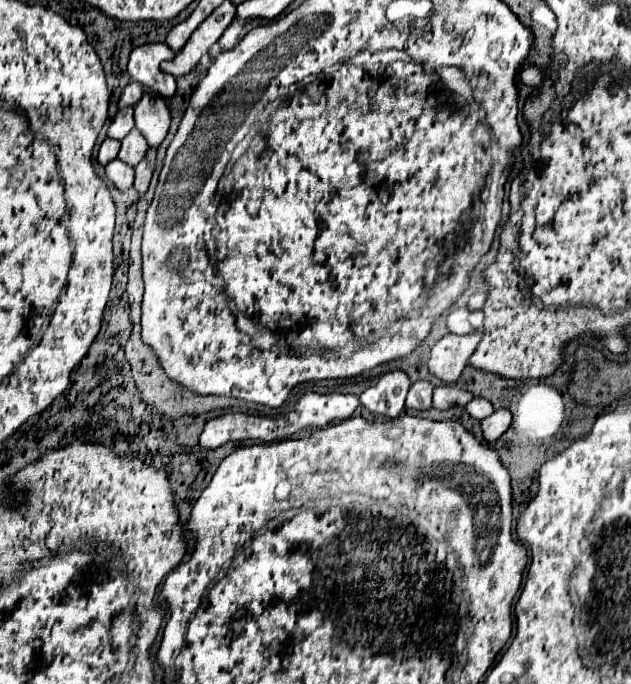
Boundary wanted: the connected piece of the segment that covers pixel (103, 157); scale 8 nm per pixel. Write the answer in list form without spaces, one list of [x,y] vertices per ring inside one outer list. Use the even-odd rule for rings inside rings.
[[[105,139],[101,143],[101,149],[99,149],[99,155],[97,155],[97,161],[101,167],[105,167],[109,161],[113,161],[119,153],[119,141],[111,141],[111,139]]]

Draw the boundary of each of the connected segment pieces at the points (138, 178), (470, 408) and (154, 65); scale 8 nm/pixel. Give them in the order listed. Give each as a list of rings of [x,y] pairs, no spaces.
[[[149,149],[147,155],[143,157],[143,161],[135,167],[135,183],[133,187],[137,189],[139,195],[143,195],[149,187],[149,181],[151,181],[151,175],[153,175],[153,169],[155,169],[155,153],[157,149]]]
[[[475,397],[475,399],[467,405],[467,413],[469,413],[473,419],[477,419],[477,421],[487,419],[493,411],[495,411],[495,407],[493,407],[487,399],[483,399],[483,397]]]
[[[149,43],[135,47],[129,59],[129,75],[145,89],[169,99],[177,91],[177,81],[171,73],[165,73],[161,69],[161,63],[171,61],[173,57],[175,51],[167,43]]]

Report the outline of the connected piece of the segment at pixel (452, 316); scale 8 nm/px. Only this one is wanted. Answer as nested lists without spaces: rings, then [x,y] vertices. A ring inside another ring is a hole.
[[[453,309],[447,317],[447,327],[451,333],[457,333],[457,335],[467,335],[467,333],[473,333],[475,327],[469,323],[469,315],[471,311],[469,309]]]

